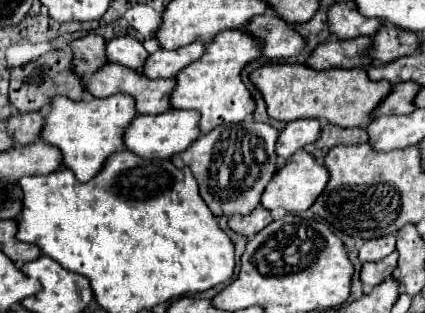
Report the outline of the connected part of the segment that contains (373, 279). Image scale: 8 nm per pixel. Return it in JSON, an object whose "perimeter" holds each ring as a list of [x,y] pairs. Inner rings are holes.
{"perimeter":[[[392,252],[390,256],[382,258],[380,262],[364,262],[362,272],[360,272],[364,290],[372,290],[376,284],[380,284],[386,278],[390,278],[394,268],[396,268],[396,264],[398,264],[398,252]]]}

